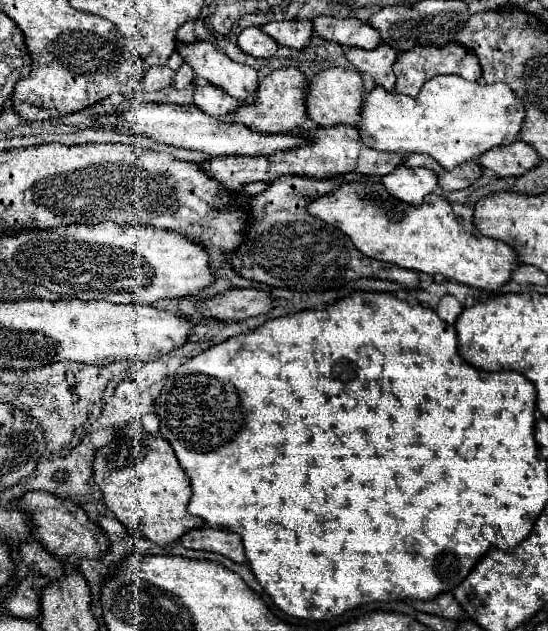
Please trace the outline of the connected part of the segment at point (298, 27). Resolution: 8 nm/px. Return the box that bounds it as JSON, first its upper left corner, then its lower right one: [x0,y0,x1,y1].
[260,20,312,50]

